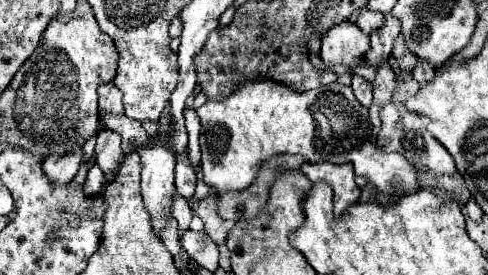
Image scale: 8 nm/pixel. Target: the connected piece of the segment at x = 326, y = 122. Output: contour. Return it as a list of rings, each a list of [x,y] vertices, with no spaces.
[[[262,80],[262,82],[248,82],[246,86],[240,86],[230,98],[222,100],[222,102],[206,102],[206,104],[200,106],[196,112],[198,112],[200,124],[202,124],[202,132],[200,132],[202,180],[204,180],[210,188],[214,188],[216,194],[246,190],[246,188],[256,180],[258,168],[260,168],[268,158],[272,158],[272,156],[276,156],[276,154],[302,154],[302,156],[308,158],[312,164],[314,164],[314,162],[326,162],[326,160],[328,160],[328,162],[334,162],[334,164],[346,164],[346,162],[350,162],[350,164],[354,166],[354,174],[356,174],[356,176],[364,176],[368,182],[372,182],[372,184],[374,184],[378,190],[382,190],[384,194],[402,194],[402,192],[404,192],[404,194],[414,194],[414,192],[418,192],[418,172],[412,170],[412,164],[410,164],[402,154],[384,152],[382,148],[370,144],[370,118],[368,118],[368,108],[364,108],[364,106],[354,98],[350,86],[342,86],[342,84],[334,82],[334,84],[328,84],[328,86],[322,86],[322,88],[316,88],[316,90],[308,90],[308,92],[298,94],[298,92],[288,90],[288,88],[282,86],[282,84],[276,84],[276,82],[266,82],[266,80]]]

